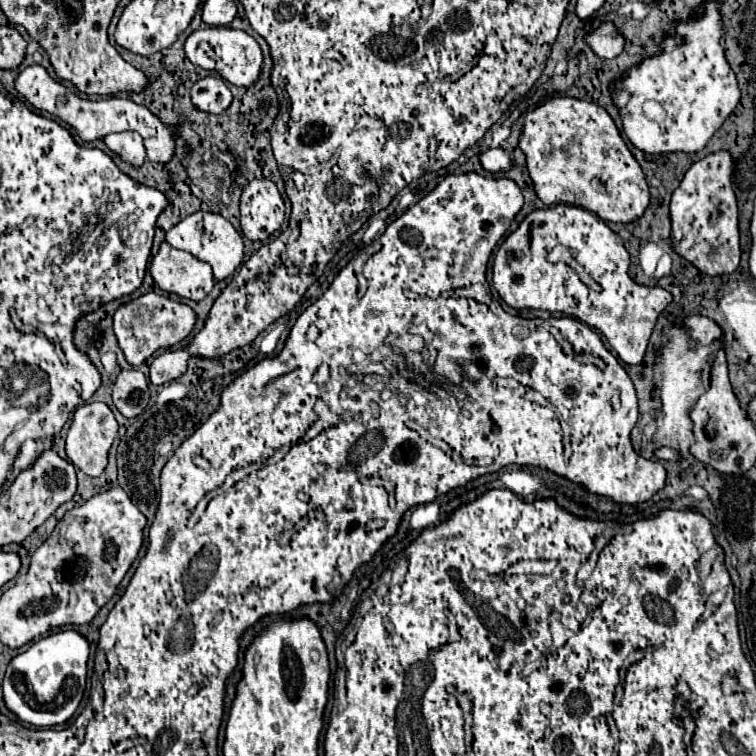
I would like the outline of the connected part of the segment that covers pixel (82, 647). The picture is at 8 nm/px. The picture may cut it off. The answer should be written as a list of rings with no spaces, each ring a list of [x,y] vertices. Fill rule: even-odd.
[[[62,630],[34,642],[24,654],[18,654],[6,668],[2,680],[4,704],[20,722],[36,728],[66,724],[78,710],[88,674],[88,642],[74,630]]]

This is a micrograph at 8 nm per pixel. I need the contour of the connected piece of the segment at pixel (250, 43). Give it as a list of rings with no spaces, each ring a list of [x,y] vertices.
[[[228,26],[194,30],[186,38],[184,50],[186,50],[186,56],[190,58],[192,64],[196,64],[204,70],[218,72],[224,80],[228,80],[234,86],[252,86],[252,84],[258,82],[260,72],[262,72],[262,60],[264,60],[262,48],[244,30],[234,30],[234,28],[228,28]]]

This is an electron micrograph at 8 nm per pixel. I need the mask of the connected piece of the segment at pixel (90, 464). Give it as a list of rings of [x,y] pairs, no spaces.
[[[104,402],[84,404],[74,412],[74,418],[66,436],[66,456],[84,474],[100,476],[108,464],[108,452],[116,440],[116,434],[118,434],[118,422],[112,410]]]

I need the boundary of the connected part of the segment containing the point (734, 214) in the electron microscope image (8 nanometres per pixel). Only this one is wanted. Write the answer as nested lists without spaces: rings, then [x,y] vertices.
[[[714,152],[694,162],[686,172],[680,186],[674,190],[670,200],[670,242],[674,252],[692,262],[700,272],[718,276],[732,274],[740,264],[740,238],[738,238],[738,206],[732,190],[732,158],[728,152]]]

